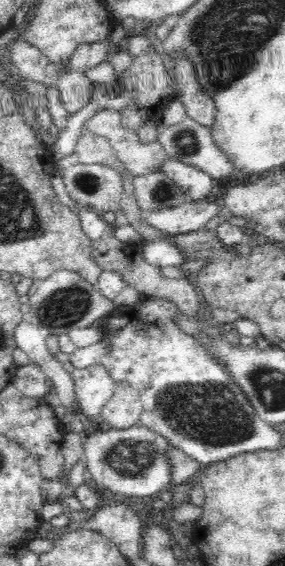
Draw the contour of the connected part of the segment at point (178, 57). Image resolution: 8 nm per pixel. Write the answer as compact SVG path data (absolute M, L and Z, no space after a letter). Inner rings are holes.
M180 50L173 54L172 60L175 63L178 84L180 84L179 98L187 110L187 116L199 123L205 123L211 131L212 120L216 118L216 107L213 99L202 89L202 84L198 83L192 60Z

